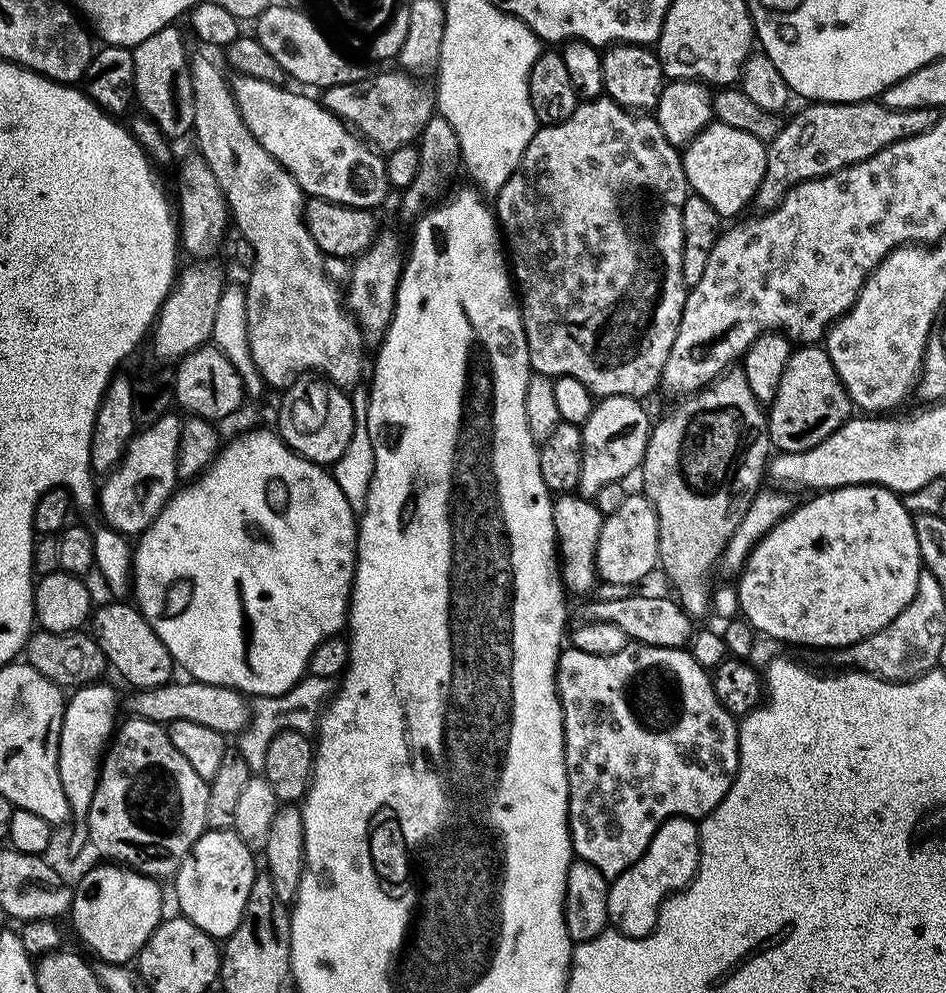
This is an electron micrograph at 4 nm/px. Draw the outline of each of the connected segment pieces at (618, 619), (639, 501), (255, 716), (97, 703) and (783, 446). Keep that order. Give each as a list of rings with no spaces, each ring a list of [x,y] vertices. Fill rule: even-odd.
[[[632,594],[606,600],[584,603],[578,610],[583,623],[590,621],[612,622],[626,632],[628,638],[638,644],[649,644],[659,648],[684,648],[694,635],[693,619],[688,616],[679,601],[673,597]]]
[[[630,494],[619,510],[605,516],[604,525],[598,534],[596,547],[596,574],[608,584],[636,584],[652,571],[657,571],[660,562],[658,550],[658,514],[643,494]]]
[[[312,673],[306,674],[294,687],[280,695],[262,695],[249,701],[249,722],[235,739],[236,751],[245,759],[249,773],[263,773],[266,751],[278,733],[286,729],[311,733],[317,729],[319,718],[335,695],[336,682]]]
[[[105,682],[89,683],[79,687],[67,699],[64,707],[62,730],[59,738],[59,777],[62,781],[62,788],[66,793],[69,806],[69,813],[72,824],[72,832],[66,844],[66,854],[70,858],[78,857],[82,850],[87,849],[89,838],[88,814],[90,802],[93,801],[94,790],[99,780],[100,765],[103,764],[103,756],[111,737],[116,728],[114,716],[116,714],[116,694]]]
[[[800,346],[786,362],[782,382],[778,382],[778,394],[767,405],[768,439],[771,447],[780,452],[810,450],[830,438],[853,412],[852,399],[846,394],[827,351],[820,346]]]

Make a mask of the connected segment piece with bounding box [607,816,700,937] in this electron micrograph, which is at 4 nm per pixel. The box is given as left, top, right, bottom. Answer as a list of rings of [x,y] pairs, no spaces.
[[[672,816],[664,820],[642,858],[609,883],[607,916],[613,929],[626,937],[648,937],[657,926],[658,914],[665,900],[693,880],[699,865],[699,825],[687,816]]]

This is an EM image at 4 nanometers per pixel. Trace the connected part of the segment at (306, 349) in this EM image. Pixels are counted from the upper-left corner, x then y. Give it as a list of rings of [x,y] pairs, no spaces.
[[[193,55],[188,61],[188,69],[190,70],[190,78],[192,79],[192,93],[194,94],[194,122],[192,123],[192,132],[196,136],[196,144],[198,147],[198,155],[206,162],[206,166],[210,166],[210,170],[214,174],[214,178],[218,178],[218,186],[224,189],[224,199],[228,201],[228,211],[230,213],[231,223],[238,231],[241,232],[243,243],[249,244],[253,253],[250,257],[252,263],[252,273],[248,276],[248,284],[244,288],[244,297],[246,298],[246,330],[248,331],[248,341],[250,342],[250,354],[254,358],[254,366],[258,366],[258,374],[264,380],[265,385],[269,389],[277,388],[283,390],[292,383],[298,376],[305,374],[319,374],[325,376],[327,380],[331,380],[333,384],[337,384],[339,388],[348,390],[353,386],[359,385],[360,371],[364,368],[364,351],[366,345],[364,343],[364,334],[360,331],[360,325],[356,323],[352,313],[342,303],[342,292],[332,285],[330,277],[324,273],[324,263],[326,257],[321,252],[320,247],[314,242],[314,238],[310,234],[308,227],[304,225],[304,201],[306,193],[298,186],[298,182],[283,168],[276,159],[263,148],[262,145],[254,138],[254,134],[250,134],[250,130],[246,126],[246,122],[242,122],[242,114],[236,105],[236,99],[232,96],[232,86],[229,77],[223,76],[220,73],[220,68],[208,56]]]

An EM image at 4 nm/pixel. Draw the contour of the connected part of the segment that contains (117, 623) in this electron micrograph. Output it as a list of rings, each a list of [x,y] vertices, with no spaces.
[[[104,604],[95,609],[90,628],[102,654],[111,671],[116,671],[126,683],[133,684],[133,689],[157,688],[169,683],[173,679],[172,668],[174,669],[170,650],[166,650],[162,638],[154,634],[150,622],[146,622],[140,609],[128,604]]]

